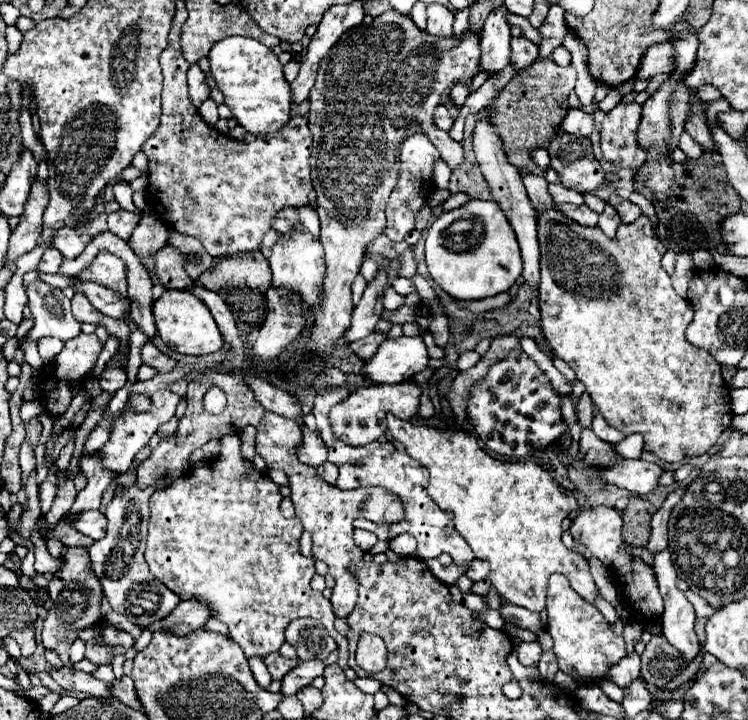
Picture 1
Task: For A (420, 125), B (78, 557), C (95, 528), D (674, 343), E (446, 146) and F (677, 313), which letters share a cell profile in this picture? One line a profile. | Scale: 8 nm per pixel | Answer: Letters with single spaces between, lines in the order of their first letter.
A E
B
C
D F

